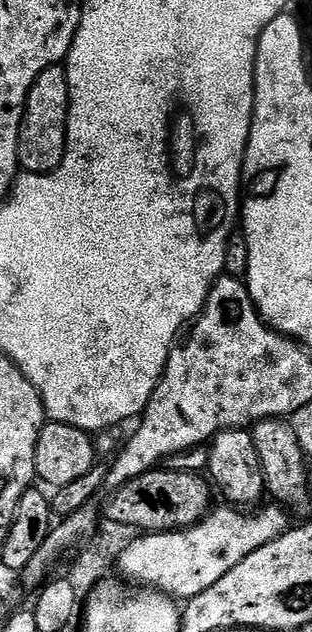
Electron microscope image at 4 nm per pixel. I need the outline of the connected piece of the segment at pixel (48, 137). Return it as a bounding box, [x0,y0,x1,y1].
[19,65,69,174]

